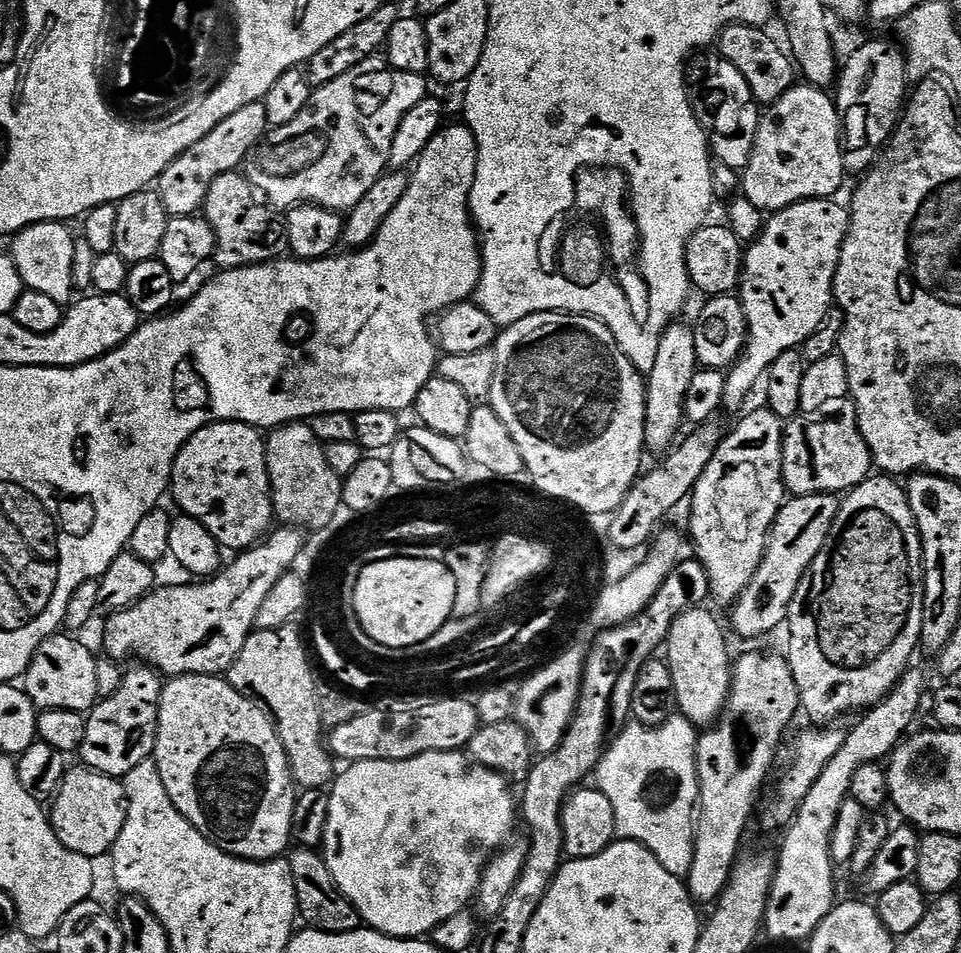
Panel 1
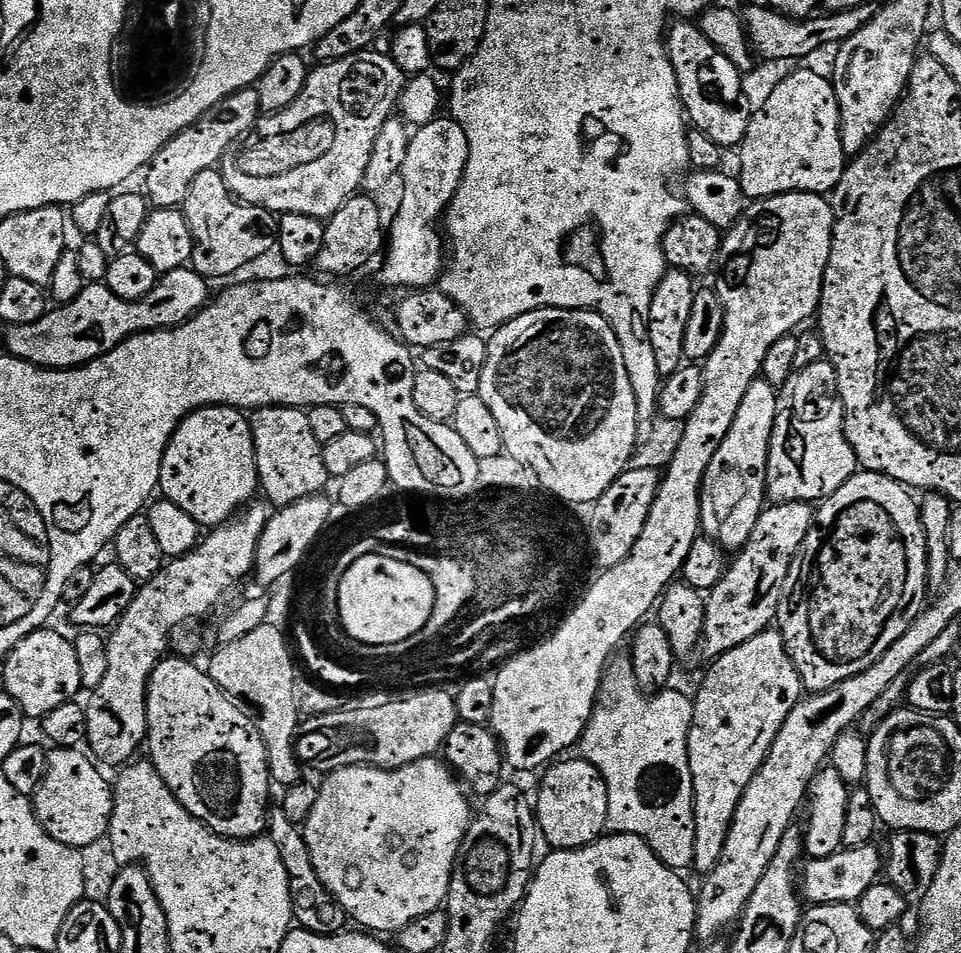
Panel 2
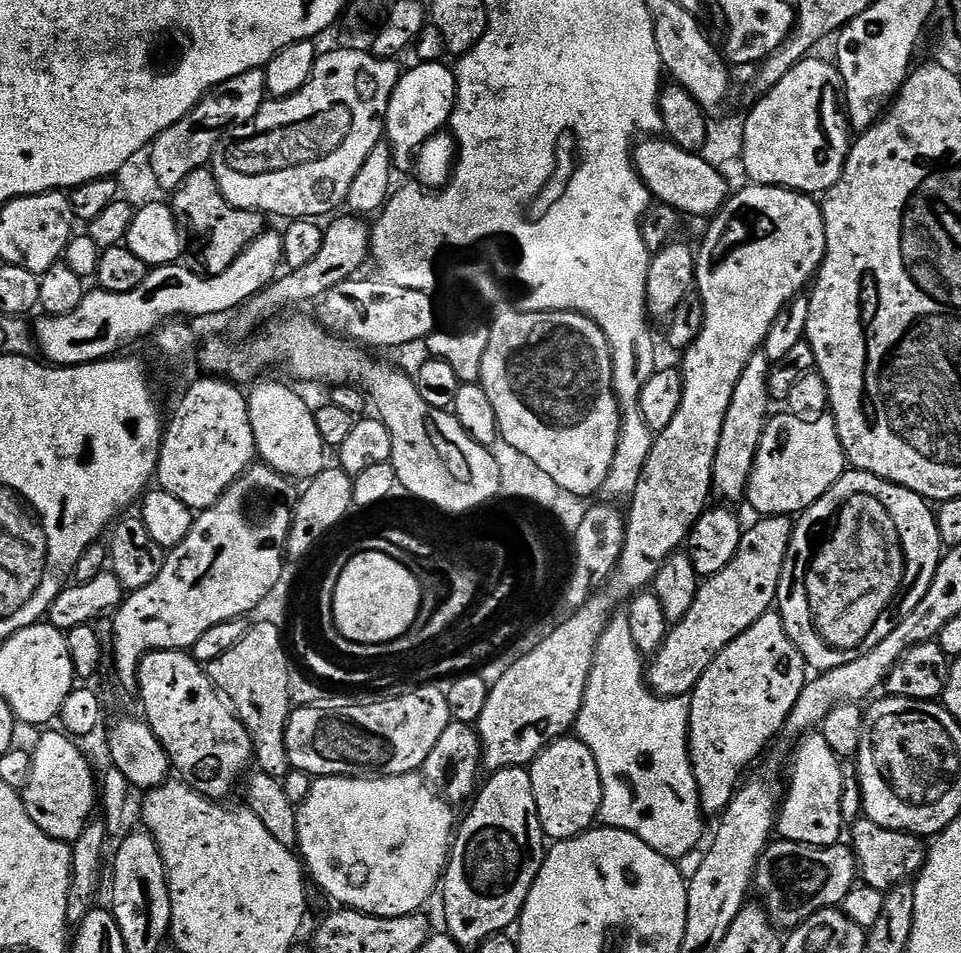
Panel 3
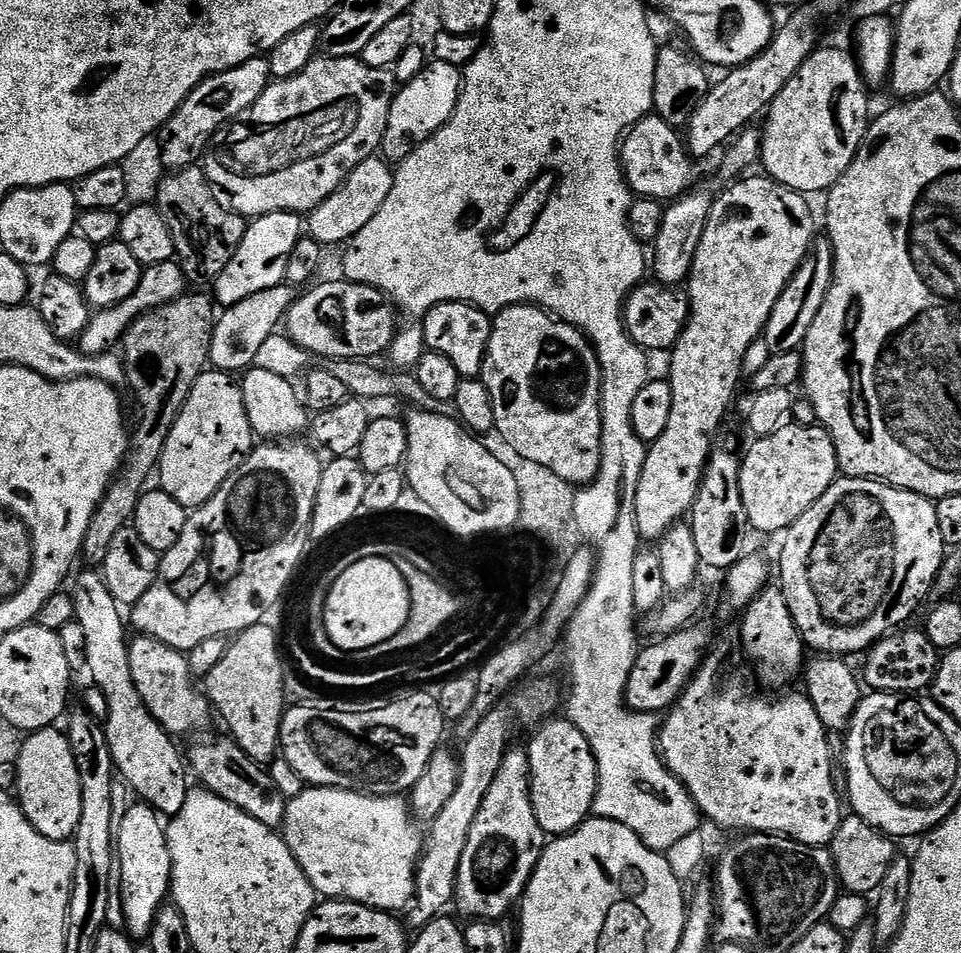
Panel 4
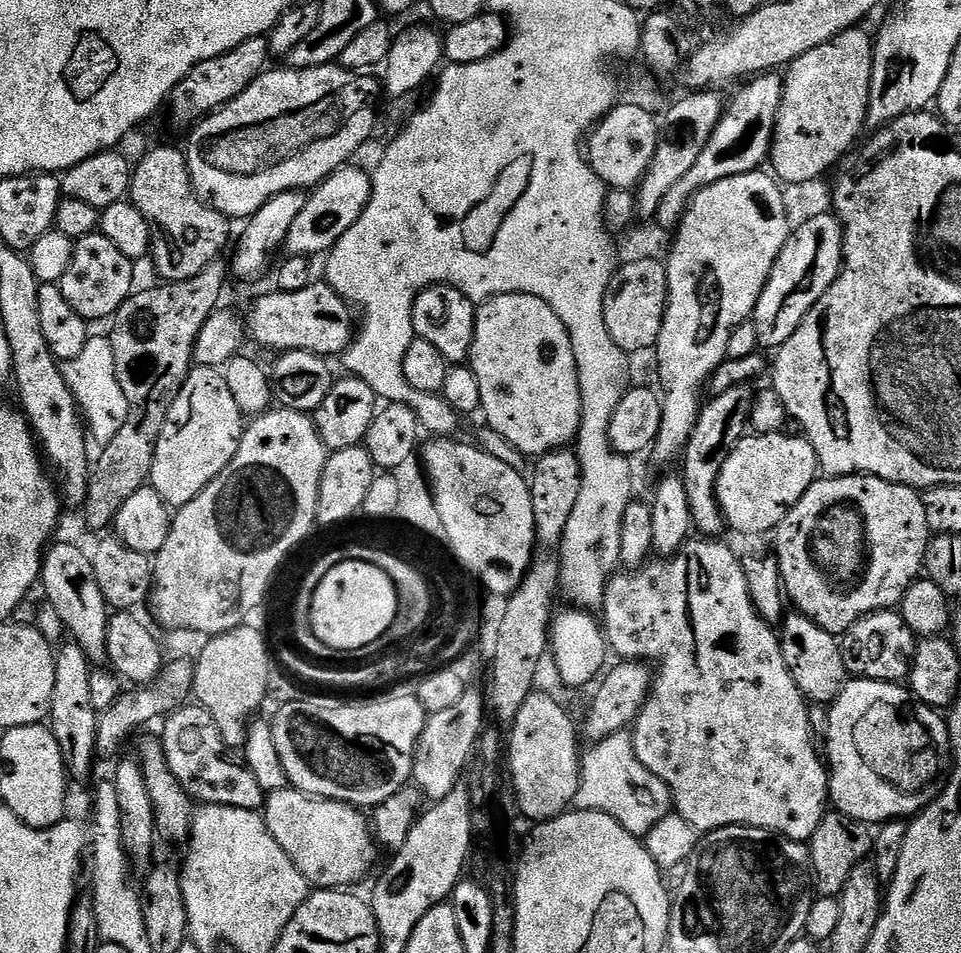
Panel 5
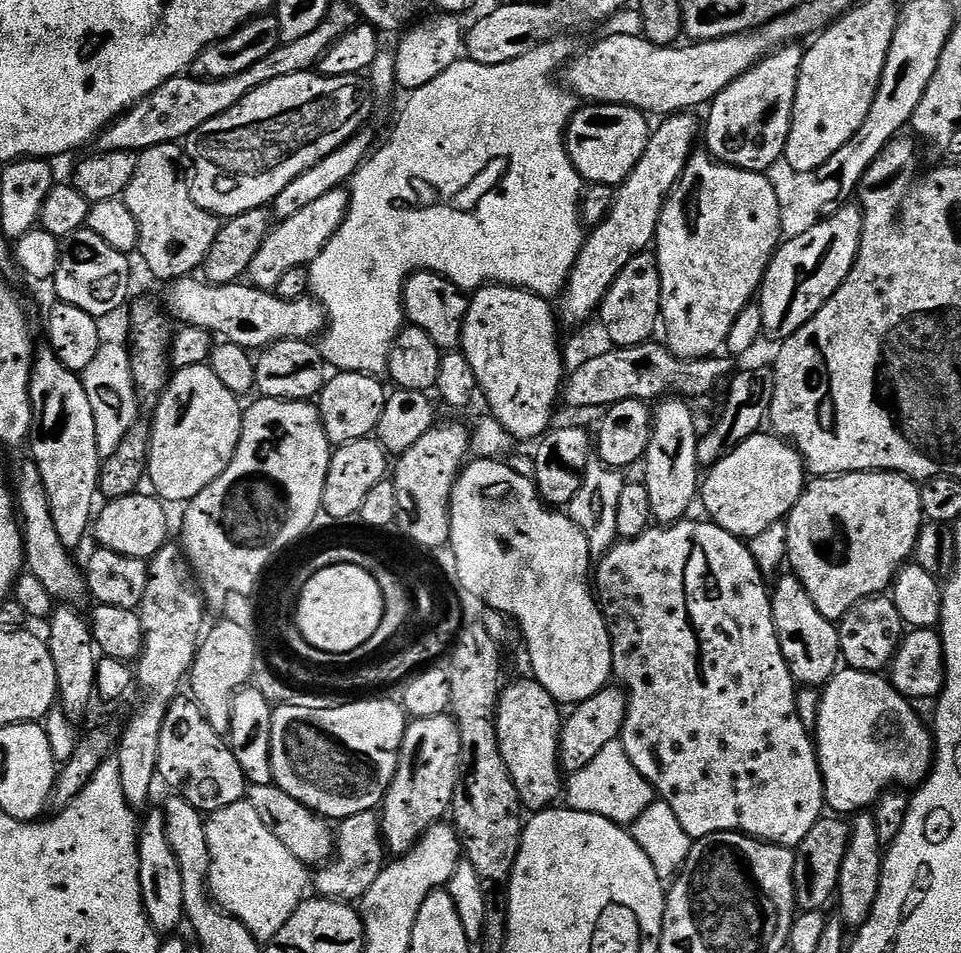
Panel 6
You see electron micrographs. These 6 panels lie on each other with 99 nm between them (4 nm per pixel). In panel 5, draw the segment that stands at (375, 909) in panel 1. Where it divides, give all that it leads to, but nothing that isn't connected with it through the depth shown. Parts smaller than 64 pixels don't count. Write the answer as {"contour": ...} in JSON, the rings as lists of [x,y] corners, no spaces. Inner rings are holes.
{"contour":[[[291,786],[267,793],[262,815],[274,842],[298,866],[309,885],[317,889],[347,889],[372,868],[378,845],[373,837],[370,820],[363,811],[337,800],[324,800]]]}

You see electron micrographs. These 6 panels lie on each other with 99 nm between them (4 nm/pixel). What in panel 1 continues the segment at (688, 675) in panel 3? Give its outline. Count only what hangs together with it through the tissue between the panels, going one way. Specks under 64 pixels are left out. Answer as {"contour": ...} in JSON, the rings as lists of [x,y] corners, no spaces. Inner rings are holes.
{"contour":[[[832,494],[793,495],[788,499],[779,505],[778,511],[771,517],[772,529],[768,532],[768,540],[766,536],[763,541],[762,555],[747,586],[731,605],[732,628],[740,636],[760,636],[785,623],[792,595],[801,578],[809,571],[812,559],[820,553],[838,507],[837,497]]]}

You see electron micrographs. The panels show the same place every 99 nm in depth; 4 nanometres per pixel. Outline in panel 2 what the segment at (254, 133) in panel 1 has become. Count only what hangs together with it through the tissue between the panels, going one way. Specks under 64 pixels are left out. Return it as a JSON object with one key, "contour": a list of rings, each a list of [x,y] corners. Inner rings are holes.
{"contour":[[[255,87],[243,88],[233,96],[227,96],[212,109],[210,115],[197,120],[186,130],[182,130],[173,140],[166,142],[162,150],[152,159],[146,169],[148,175],[148,192],[146,199],[153,209],[179,209],[184,199],[190,194],[190,186],[194,186],[194,178],[202,174],[202,170],[216,168],[224,159],[224,155],[237,142],[243,141],[249,131],[255,129],[256,121],[261,119],[260,98]]]}

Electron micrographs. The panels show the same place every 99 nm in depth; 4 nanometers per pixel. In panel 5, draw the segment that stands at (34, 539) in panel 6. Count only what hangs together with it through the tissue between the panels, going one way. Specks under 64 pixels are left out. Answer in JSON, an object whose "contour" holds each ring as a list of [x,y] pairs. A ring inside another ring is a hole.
{"contour":[[[53,543],[47,549],[44,567],[40,569],[39,583],[44,584],[48,595],[47,603],[58,610],[64,623],[64,631],[93,662],[104,662],[108,659],[106,630],[110,609],[102,590],[98,587],[98,578],[94,578],[94,566],[91,555],[83,552],[76,544]]]}

